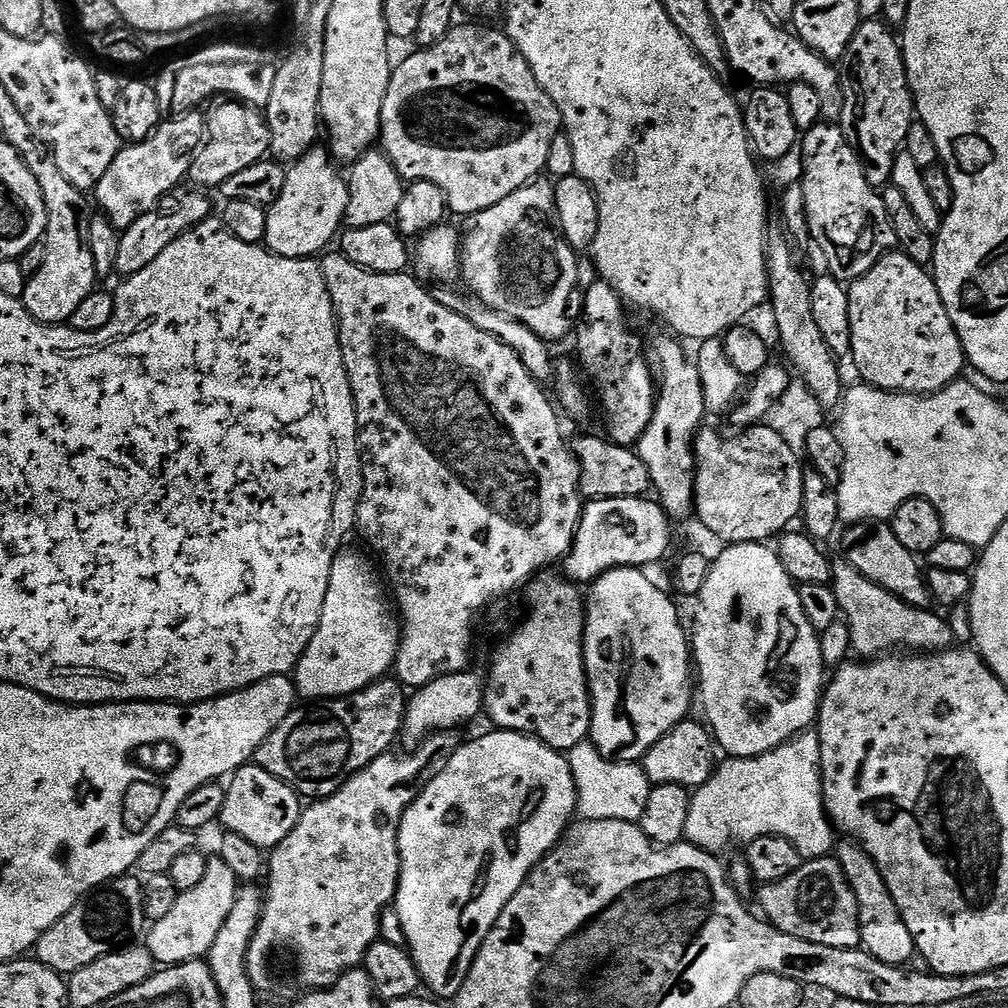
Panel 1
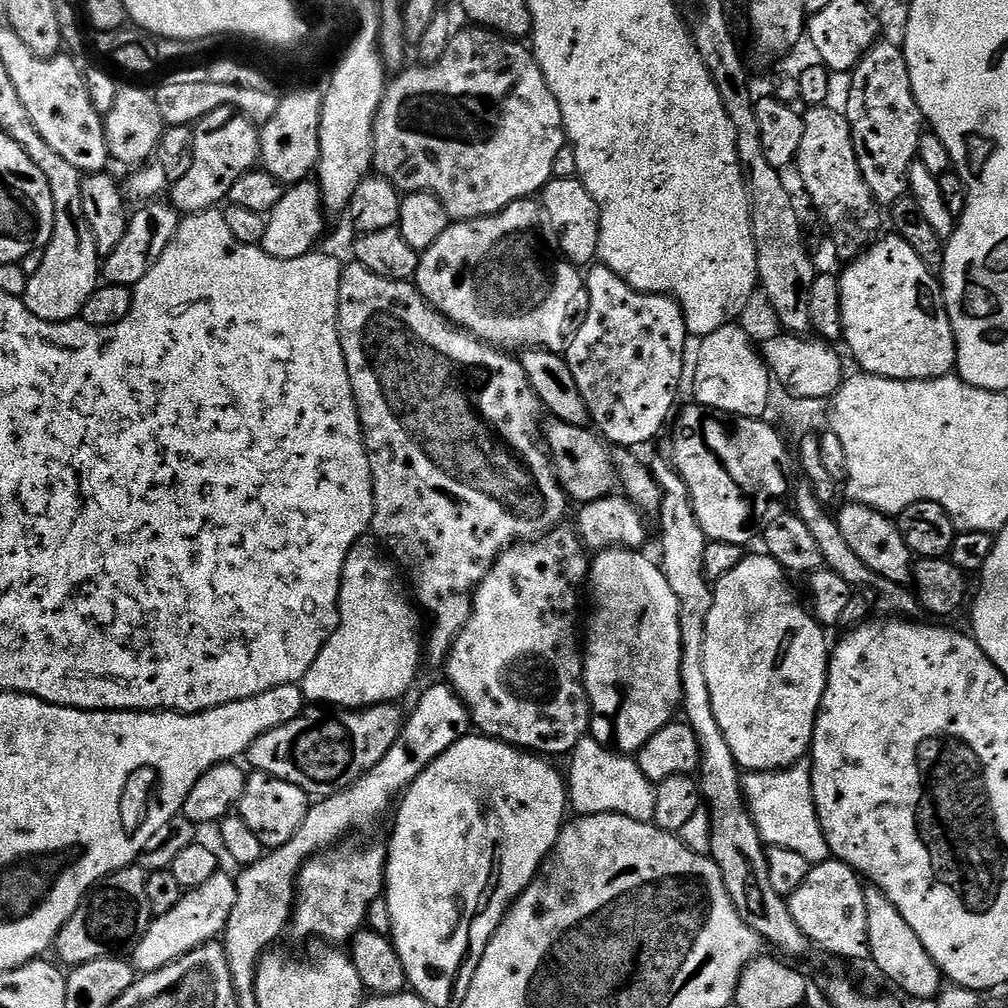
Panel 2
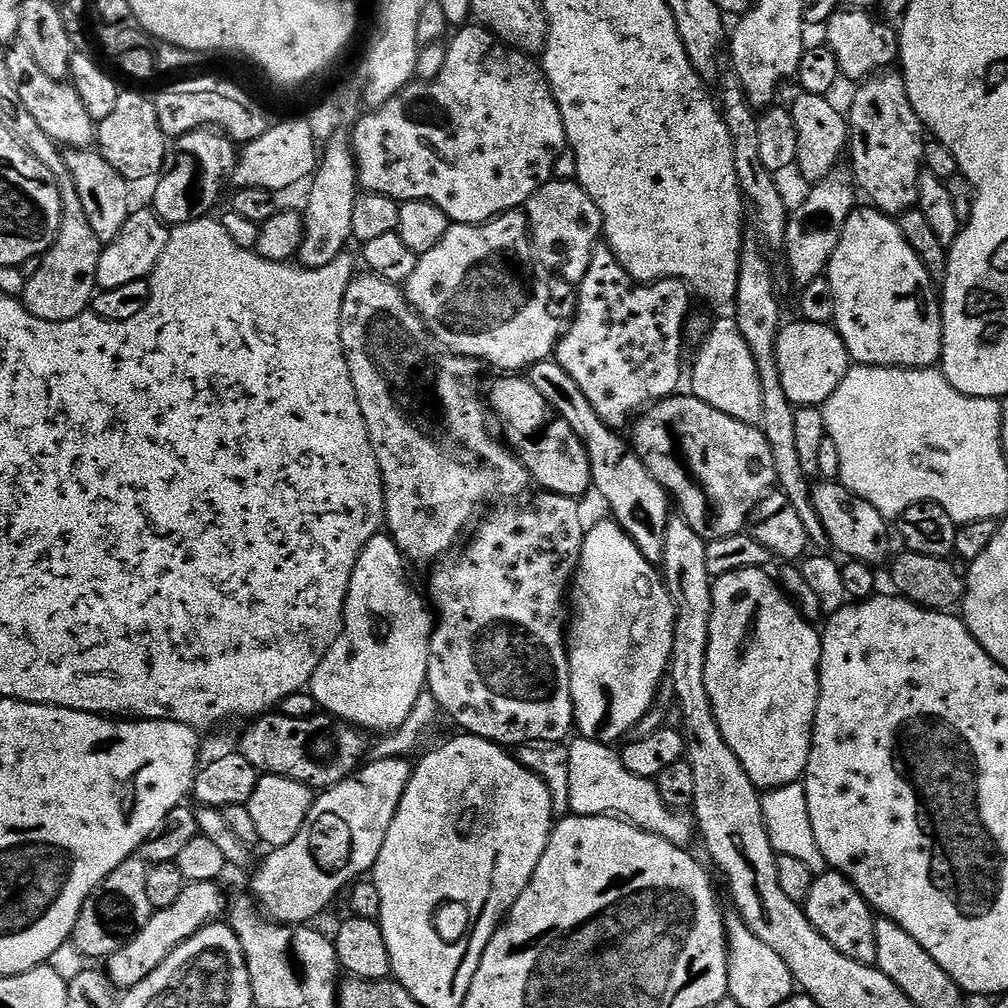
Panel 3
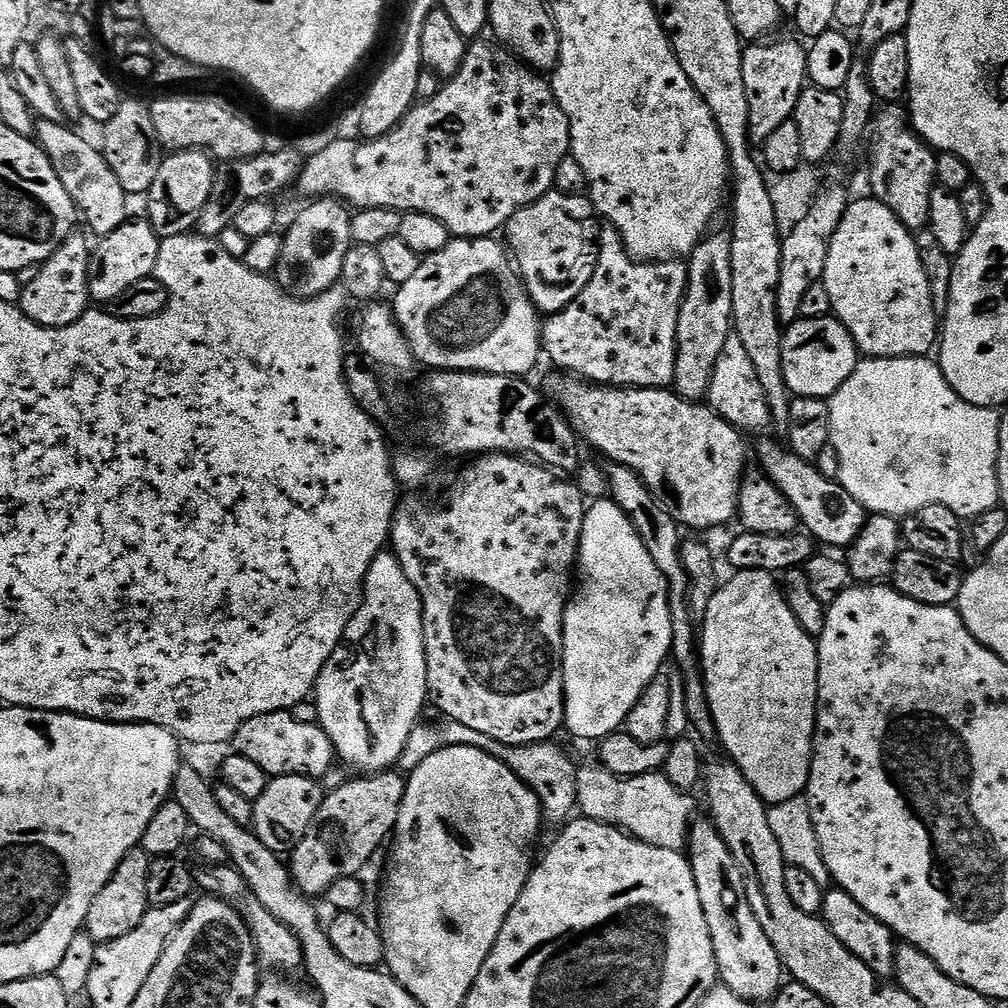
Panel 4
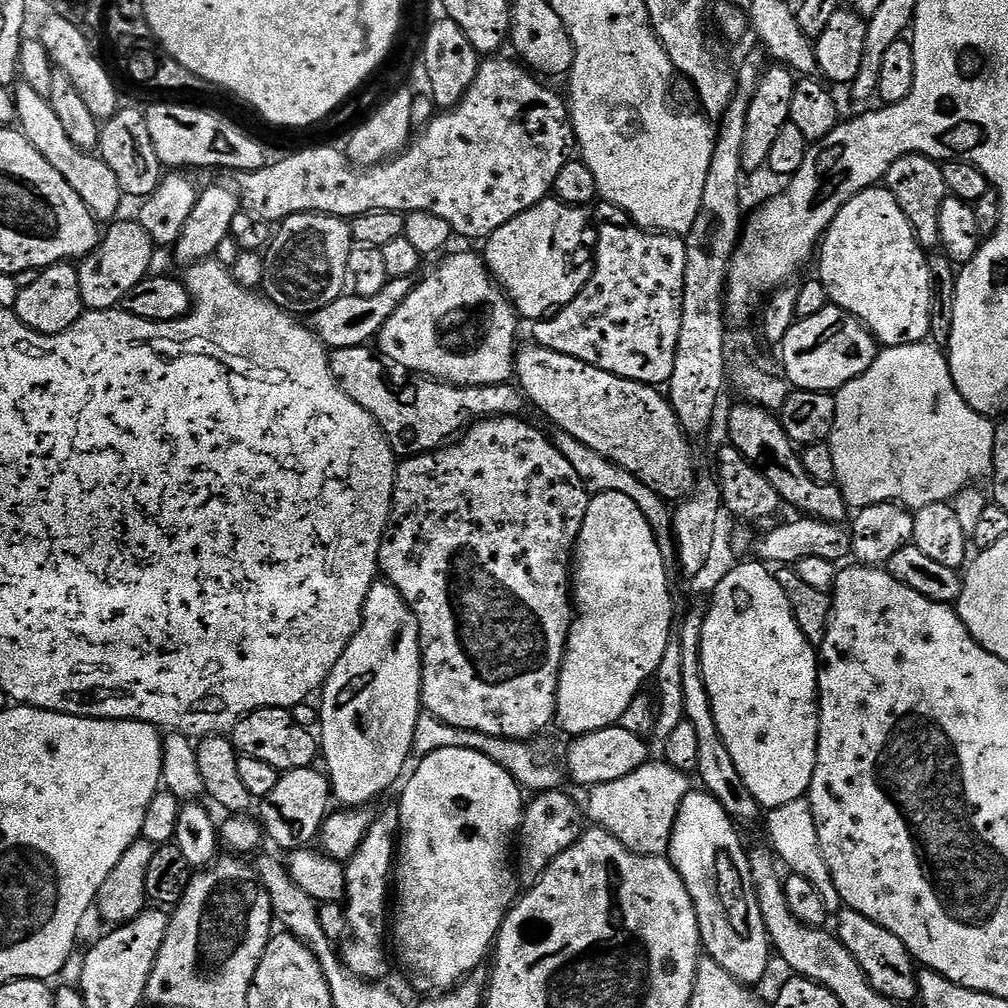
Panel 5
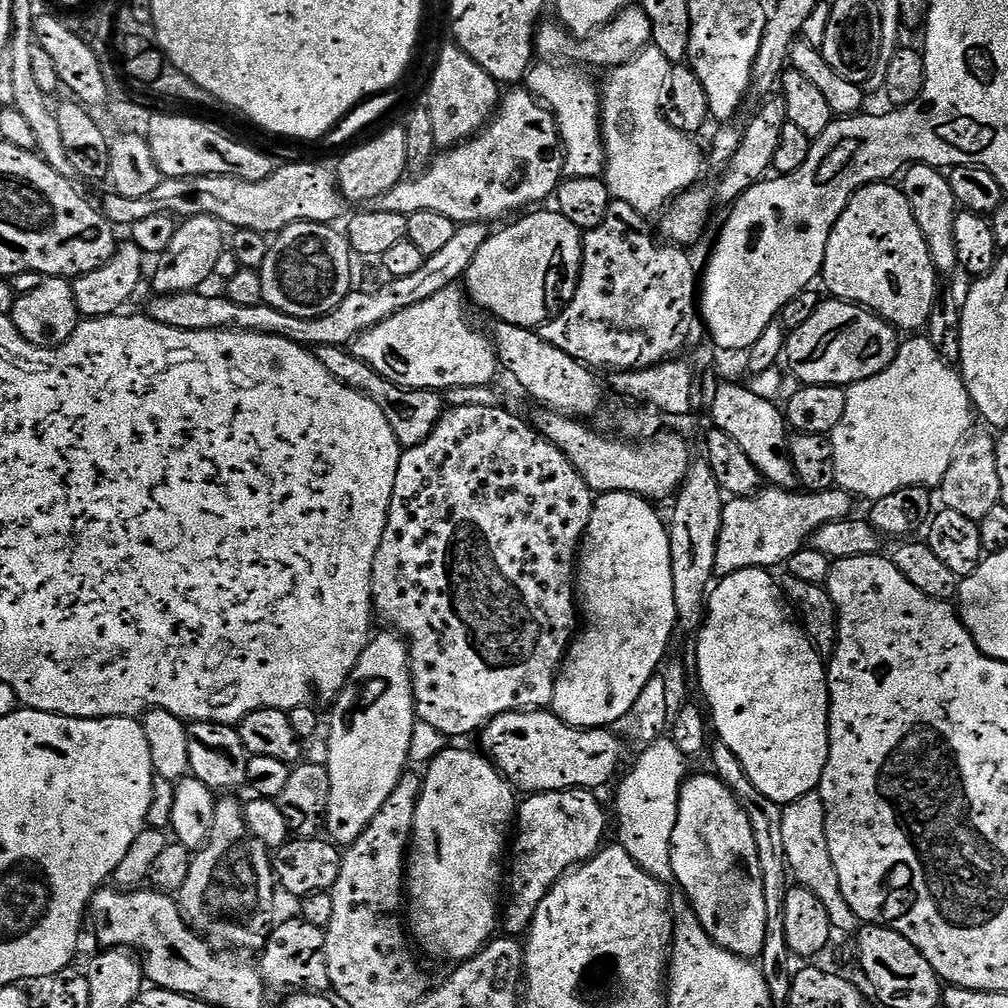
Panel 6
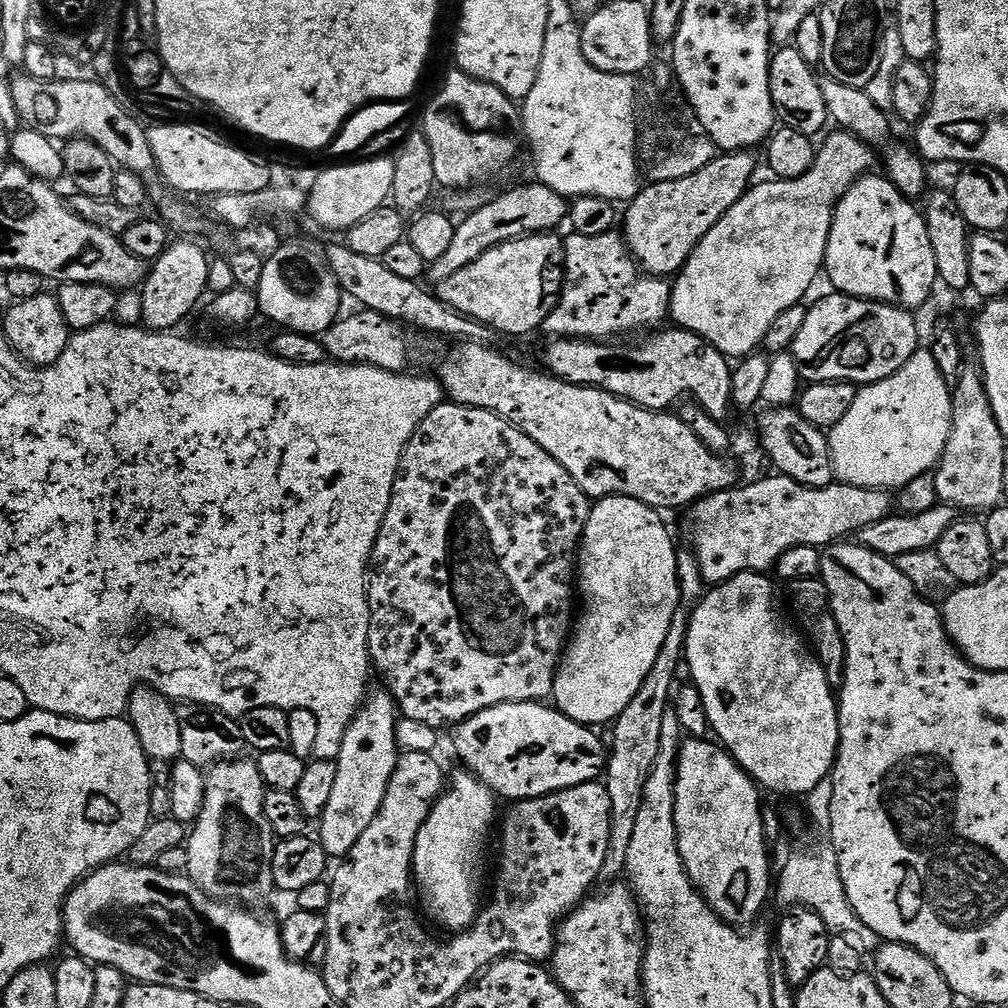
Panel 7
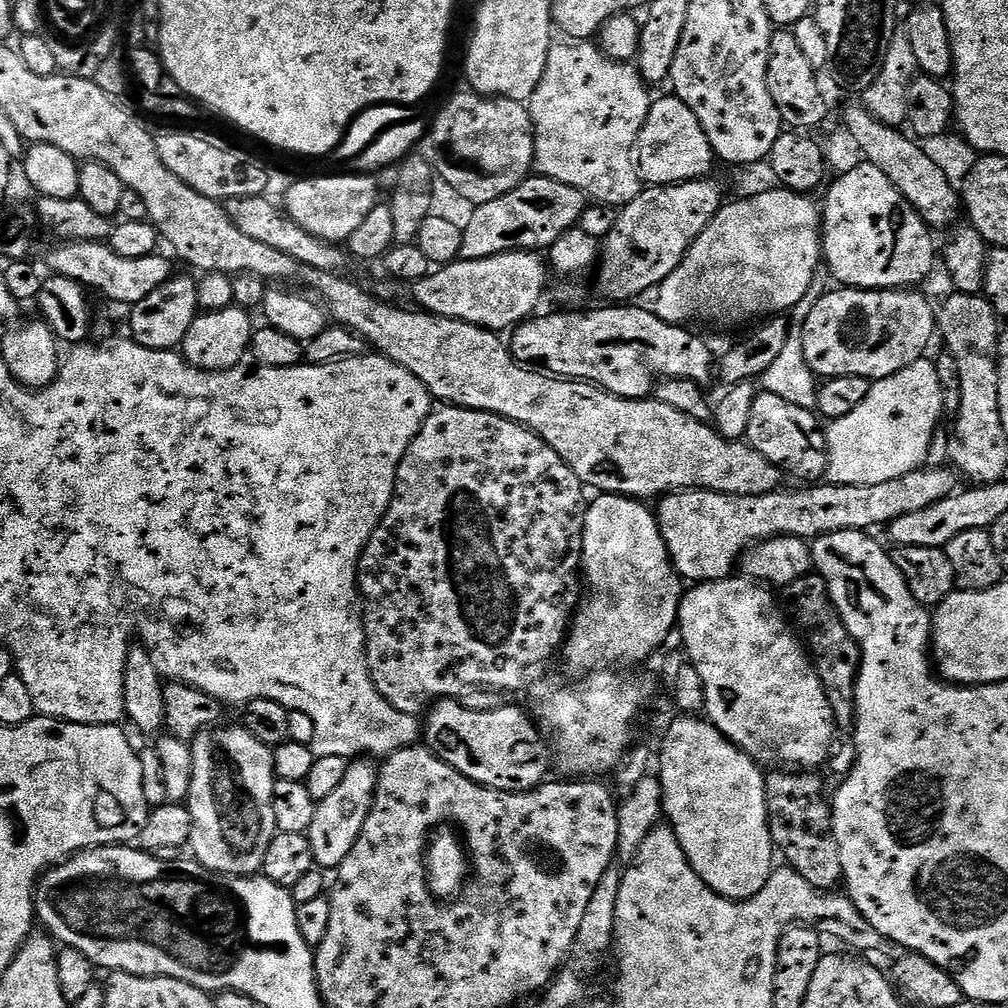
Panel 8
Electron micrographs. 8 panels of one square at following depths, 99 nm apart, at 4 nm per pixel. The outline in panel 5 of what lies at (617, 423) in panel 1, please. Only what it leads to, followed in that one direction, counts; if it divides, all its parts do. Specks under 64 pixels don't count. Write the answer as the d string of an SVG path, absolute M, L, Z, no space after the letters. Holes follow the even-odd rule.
M607 202L601 203L595 209L596 216L600 220L612 220L609 224L604 224L600 228L600 233L594 236L594 263L592 266L592 277L586 282L586 286L576 297L564 305L555 314L547 318L535 321L531 325L531 339L535 343L541 344L544 348L554 350L558 354L570 354L570 358L578 358L590 366L598 366L598 370L606 370L618 378L626 378L634 382L642 382L653 386L667 385L668 379L674 374L674 358L678 350L678 338L682 330L682 298L684 297L684 279L686 278L686 246L679 235L666 232L657 232L647 228L639 228L636 224L629 222L627 212L614 207Z

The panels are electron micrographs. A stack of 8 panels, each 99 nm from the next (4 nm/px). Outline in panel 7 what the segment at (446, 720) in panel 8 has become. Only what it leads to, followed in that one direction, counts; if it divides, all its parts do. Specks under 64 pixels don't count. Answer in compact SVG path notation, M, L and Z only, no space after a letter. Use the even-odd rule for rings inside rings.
M544 702L499 704L466 718L451 732L452 748L461 765L508 802L533 800L599 781L606 768L606 744L600 741L599 731L566 718Z

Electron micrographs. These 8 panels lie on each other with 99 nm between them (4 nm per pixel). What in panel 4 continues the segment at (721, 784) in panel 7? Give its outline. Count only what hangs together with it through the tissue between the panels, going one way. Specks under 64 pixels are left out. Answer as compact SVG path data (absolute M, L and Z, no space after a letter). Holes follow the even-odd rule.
M697 819L691 825L686 845L686 855L694 870L694 882L698 886L698 898L702 898L702 910L706 914L706 926L710 926L710 938L714 942L714 958L718 969L718 980L723 987L729 988L738 998L748 1000L753 1006L771 1001L782 987L782 965L770 938L762 930L754 909L750 907L750 898L746 894L746 882L734 854L726 846L719 830L712 825L711 819Z

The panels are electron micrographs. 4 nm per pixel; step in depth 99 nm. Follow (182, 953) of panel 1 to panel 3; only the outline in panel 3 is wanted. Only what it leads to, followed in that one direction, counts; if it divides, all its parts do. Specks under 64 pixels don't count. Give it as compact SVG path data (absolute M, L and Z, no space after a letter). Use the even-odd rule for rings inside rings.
M214 880L193 884L185 883L182 894L178 902L174 902L174 906L166 906L153 911L150 922L142 926L140 933L130 942L126 942L122 950L107 957L106 975L111 980L113 988L127 990L138 986L138 982L150 978L150 974L154 974L154 970L158 970L158 966L162 966L162 962L170 958L170 954L183 940L189 940L194 934L198 934L198 930L219 921L228 907L228 896L219 888L220 886Z

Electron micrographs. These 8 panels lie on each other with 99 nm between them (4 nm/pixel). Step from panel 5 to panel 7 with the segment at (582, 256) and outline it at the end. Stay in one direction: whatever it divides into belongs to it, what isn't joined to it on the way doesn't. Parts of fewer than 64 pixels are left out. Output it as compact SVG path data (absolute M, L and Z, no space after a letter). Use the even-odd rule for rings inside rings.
M537 234L523 236L521 240L511 240L500 244L497 248L486 250L482 258L470 262L470 266L462 266L458 274L446 278L438 286L438 295L447 308L458 310L458 314L469 316L479 324L485 324L493 333L504 336L528 336L532 331L543 329L546 318L554 310L560 300L560 292L564 289L564 242L556 234Z

